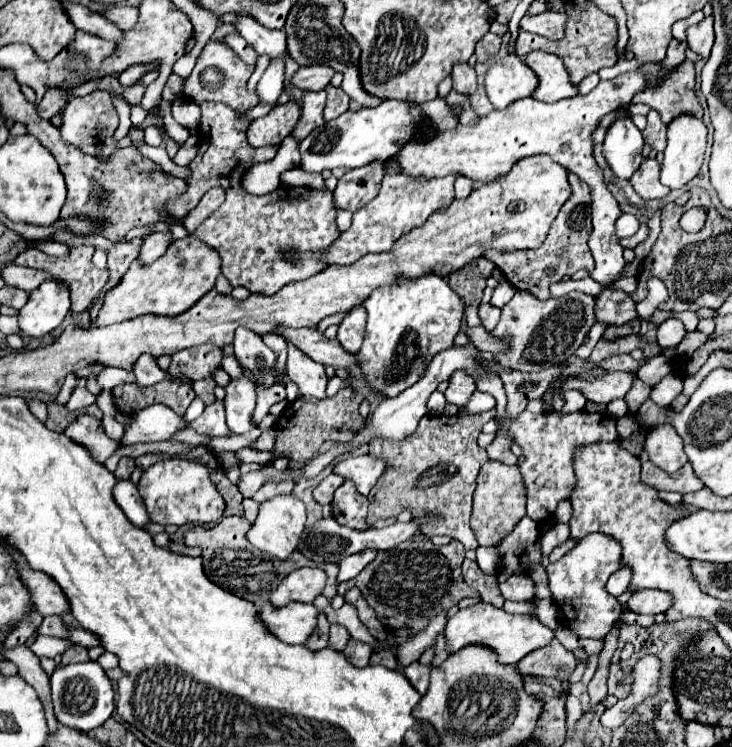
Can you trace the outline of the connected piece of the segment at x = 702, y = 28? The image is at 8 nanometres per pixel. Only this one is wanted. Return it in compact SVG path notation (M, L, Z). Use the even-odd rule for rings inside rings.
M705 17L701 23L687 29L687 45L701 57L709 57L713 47L713 17Z

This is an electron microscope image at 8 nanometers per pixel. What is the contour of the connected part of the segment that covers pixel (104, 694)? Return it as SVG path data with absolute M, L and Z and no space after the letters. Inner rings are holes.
M95 661L57 667L51 677L51 689L53 689L53 705L55 705L57 721L61 725L67 725L79 731L91 731L103 725L115 709L113 685L105 675L105 671L101 669L101 665Z

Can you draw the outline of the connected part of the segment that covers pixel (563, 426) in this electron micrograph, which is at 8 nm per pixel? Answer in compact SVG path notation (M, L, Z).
M481 369L479 373L475 373L471 377L475 379L475 385L477 385L479 391L485 391L485 393L489 393L497 399L495 421L497 421L497 425L501 421L507 421L509 437L523 451L523 459L519 459L517 465L519 465L519 473L523 477L523 485L527 489L527 515L533 521L543 523L545 519L553 517L559 501L571 497L573 483L575 483L575 473L573 473L573 467L571 467L573 451L581 445L587 445L587 443L617 441L615 419L605 415L605 413L587 413L587 411L577 411L577 413L569 413L569 415L563 415L563 417L557 411L539 413L539 415L523 411L515 419L515 417L509 417L505 413L507 397L505 397L505 389L503 389L503 383L501 383L497 373Z

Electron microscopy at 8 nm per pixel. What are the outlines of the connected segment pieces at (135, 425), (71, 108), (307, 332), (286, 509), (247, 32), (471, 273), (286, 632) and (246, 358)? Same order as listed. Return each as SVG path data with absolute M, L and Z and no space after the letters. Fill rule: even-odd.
M151 405L131 415L131 425L123 437L123 445L129 443L149 443L149 441L171 441L173 435L181 429L187 429L189 423L171 411L165 405Z
M95 91L85 97L75 97L63 113L61 135L75 147L97 145L113 137L119 125L115 107L107 91Z
M299 329L299 331L275 331L283 335L289 343L295 343L303 353L307 353L313 361L321 365L331 365L335 369L345 369L345 367L355 367L355 355L347 355L341 347L339 341L325 339L323 333L317 329Z
M277 495L259 505L257 519L253 521L251 529L245 535L253 547L257 547L269 555L275 555L277 559L287 559L295 551L295 543L299 543L299 535L303 533L303 529L305 529L303 501L297 499L295 495Z
M237 13L233 27L259 55L265 53L273 59L273 57L285 53L285 49L287 49L287 39L285 39L283 31L267 29L267 27L259 25L249 13Z
M477 259L475 263L471 263L469 267L463 267L461 271L455 271L449 277L449 287L463 299L465 303L465 317L467 317L467 325L475 327L479 325L479 315L477 315L477 307L479 301L483 297L483 289L485 289L485 281L491 275L491 271L495 269L495 265L489 259Z
M265 603L261 609L261 619L267 625L267 629L271 629L271 633L277 639L281 639L283 643L289 643L289 645L305 645L307 643L307 639L317 629L317 615L319 615L319 611L311 603L289 603L287 607L281 607L281 609L275 609L269 603Z
M239 327L239 331L235 331L233 351L239 365L251 371L263 387L283 383L283 377L275 373L275 353L263 343L259 335L253 335L253 331Z

